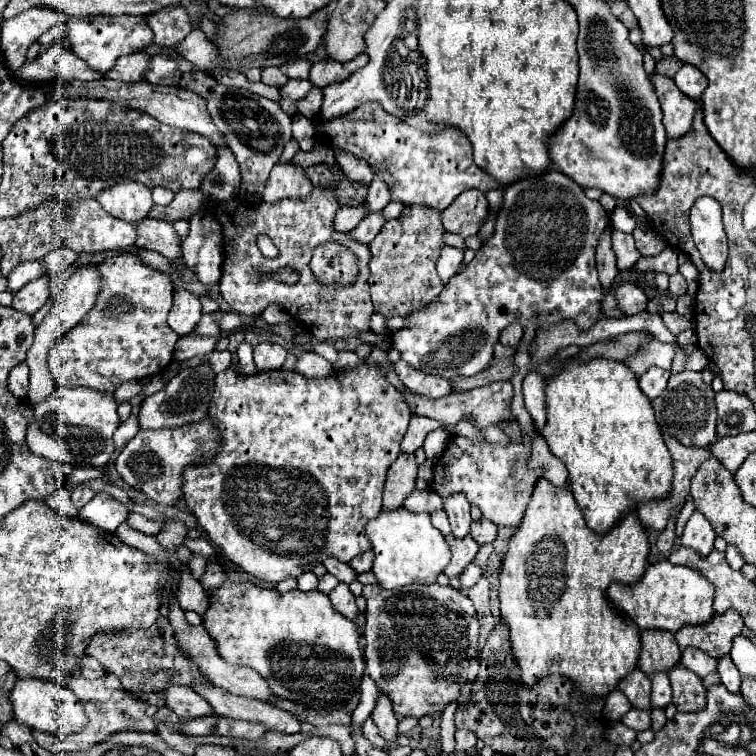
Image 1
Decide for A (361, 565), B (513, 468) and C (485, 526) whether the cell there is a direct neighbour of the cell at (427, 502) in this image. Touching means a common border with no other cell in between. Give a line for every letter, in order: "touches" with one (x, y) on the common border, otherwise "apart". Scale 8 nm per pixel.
A: apart
B: touches (436, 493)
C: apart

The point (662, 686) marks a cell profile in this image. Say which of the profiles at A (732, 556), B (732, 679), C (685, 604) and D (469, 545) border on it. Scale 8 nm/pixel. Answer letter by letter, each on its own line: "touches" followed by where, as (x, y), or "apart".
A: apart
B: apart
C: apart
D: apart

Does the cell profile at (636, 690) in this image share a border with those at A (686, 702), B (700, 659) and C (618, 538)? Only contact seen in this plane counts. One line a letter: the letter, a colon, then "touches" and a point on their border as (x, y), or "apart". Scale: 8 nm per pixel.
A: apart
B: apart
C: touches (625, 677)

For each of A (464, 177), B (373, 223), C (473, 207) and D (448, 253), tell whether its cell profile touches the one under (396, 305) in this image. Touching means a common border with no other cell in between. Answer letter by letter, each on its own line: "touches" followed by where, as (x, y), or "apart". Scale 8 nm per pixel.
A: touches (427, 206)
B: touches (378, 232)
C: touches (441, 222)
D: touches (436, 267)

